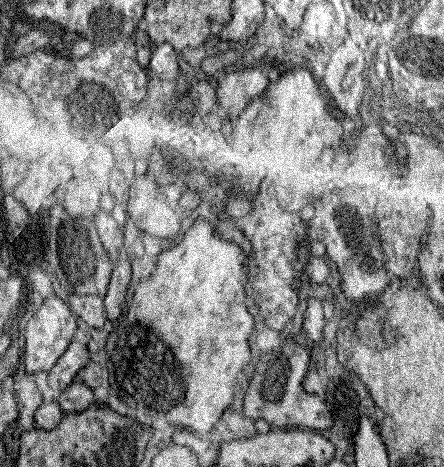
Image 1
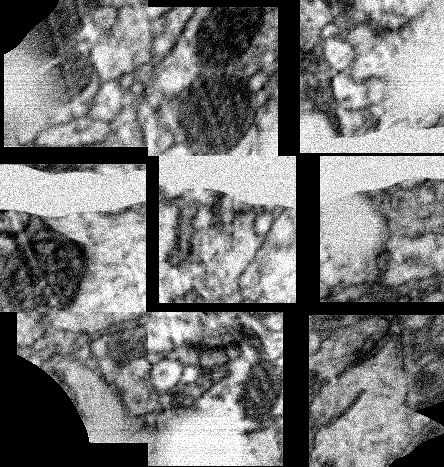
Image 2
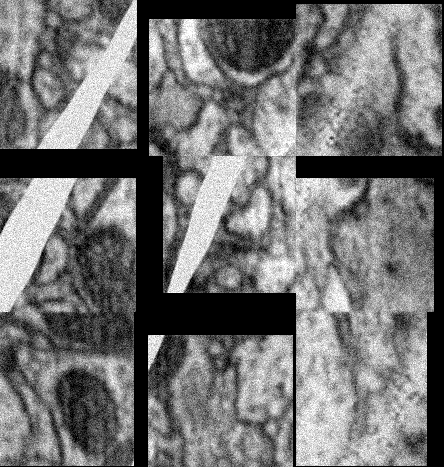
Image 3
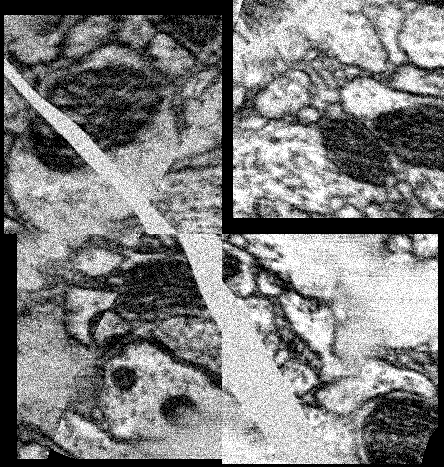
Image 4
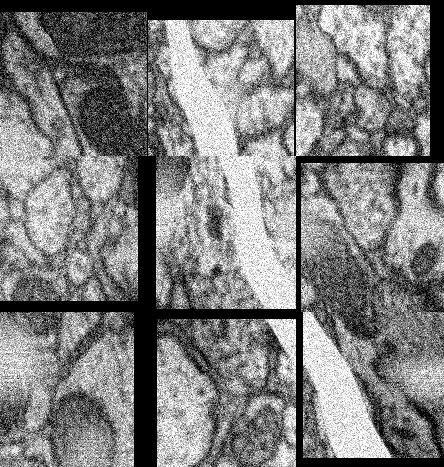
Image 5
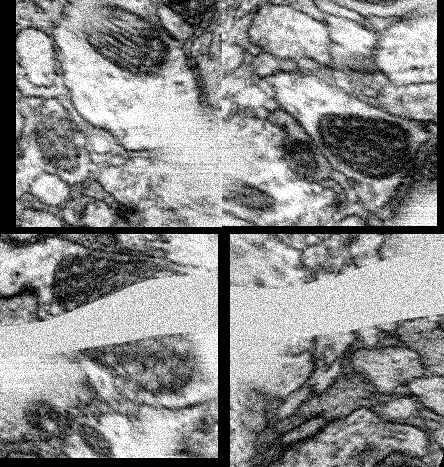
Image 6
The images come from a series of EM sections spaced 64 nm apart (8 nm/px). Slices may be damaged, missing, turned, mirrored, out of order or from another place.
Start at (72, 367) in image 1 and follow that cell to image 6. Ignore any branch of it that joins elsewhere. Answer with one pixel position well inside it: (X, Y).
(177, 27)

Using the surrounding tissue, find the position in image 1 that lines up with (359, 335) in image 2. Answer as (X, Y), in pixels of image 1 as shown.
(372, 155)

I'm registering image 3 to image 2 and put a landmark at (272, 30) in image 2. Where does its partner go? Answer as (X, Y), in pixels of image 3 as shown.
(118, 388)

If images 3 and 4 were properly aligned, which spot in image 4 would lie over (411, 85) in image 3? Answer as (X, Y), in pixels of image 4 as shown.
(163, 366)

